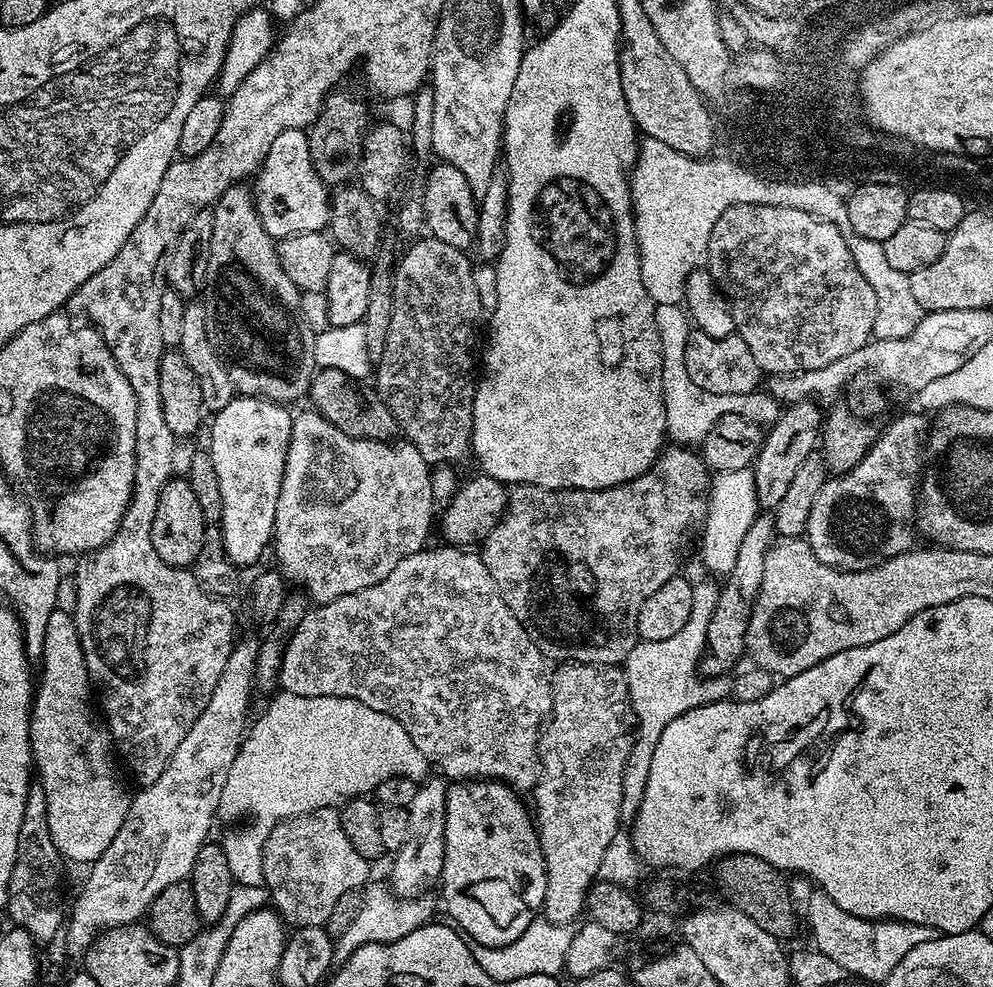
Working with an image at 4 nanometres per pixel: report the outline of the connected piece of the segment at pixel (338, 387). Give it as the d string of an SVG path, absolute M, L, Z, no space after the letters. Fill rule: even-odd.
M321 368L312 378L309 395L316 402L317 411L352 439L395 439L399 433L396 419L376 395L375 389L356 389L355 386L355 381L340 370Z

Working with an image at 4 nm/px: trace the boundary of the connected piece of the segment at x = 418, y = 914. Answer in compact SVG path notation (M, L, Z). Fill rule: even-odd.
M371 881L363 889L362 907L349 929L335 939L333 959L338 962L348 960L350 954L362 945L392 944L399 938L404 938L416 928L423 927L436 910L426 896L399 897L384 883Z

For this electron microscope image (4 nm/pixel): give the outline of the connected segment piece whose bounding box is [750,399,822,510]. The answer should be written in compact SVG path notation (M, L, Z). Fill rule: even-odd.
M811 399L789 403L781 411L779 418L767 429L764 443L760 445L760 452L750 468L756 487L757 502L761 509L774 510L778 502L782 502L798 466L802 466L802 462L806 462L806 458L810 458L817 451L822 427L820 408L821 405Z

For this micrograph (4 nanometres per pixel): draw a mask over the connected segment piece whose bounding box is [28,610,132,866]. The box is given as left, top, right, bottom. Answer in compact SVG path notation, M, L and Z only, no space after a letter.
M57 610L50 614L38 667L44 673L41 676L39 673L34 688L28 741L38 782L46 794L50 838L54 838L54 846L58 846L65 861L88 866L114 842L114 834L122 830L132 796L120 777L121 765L108 725L101 713L92 709L94 685L89 679L78 626L71 611Z

